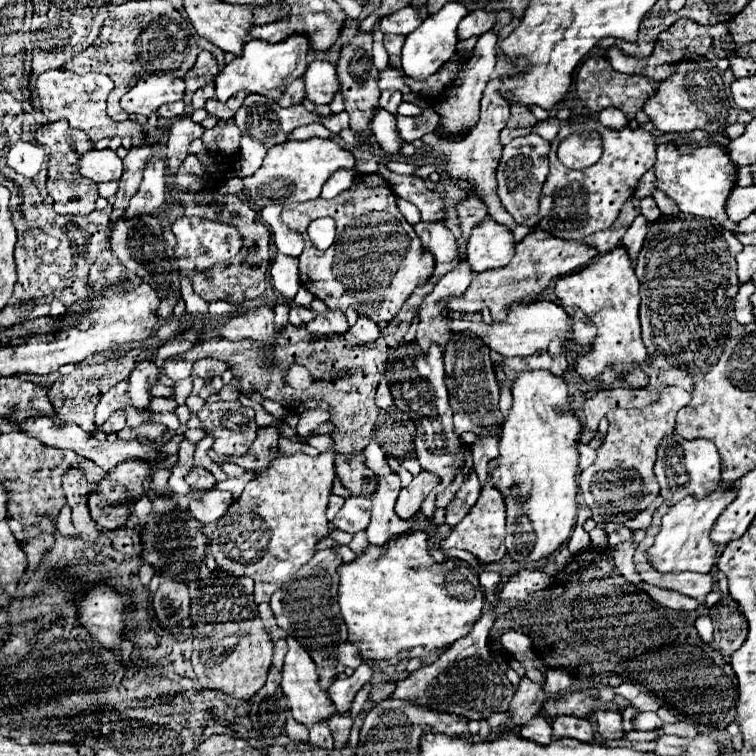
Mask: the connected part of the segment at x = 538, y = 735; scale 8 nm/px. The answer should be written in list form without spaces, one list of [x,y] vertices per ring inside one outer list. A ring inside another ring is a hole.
[[[536,715],[534,719],[530,719],[524,727],[520,727],[520,737],[536,741],[540,745],[548,745],[552,741],[552,725],[548,719],[544,719],[544,715]]]

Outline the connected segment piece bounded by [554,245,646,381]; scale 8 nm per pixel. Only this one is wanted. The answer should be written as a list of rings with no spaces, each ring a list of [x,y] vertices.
[[[622,245],[614,247],[604,255],[598,255],[584,269],[556,279],[554,293],[560,299],[560,303],[568,311],[572,311],[570,307],[580,307],[598,327],[592,351],[578,357],[576,361],[576,371],[582,379],[586,381],[598,379],[608,365],[614,365],[618,377],[622,377],[624,371],[646,361],[646,347],[640,337],[640,321],[638,321],[638,305],[640,305],[638,289],[640,283],[634,275],[634,263],[632,259],[628,259],[628,251],[624,251]]]

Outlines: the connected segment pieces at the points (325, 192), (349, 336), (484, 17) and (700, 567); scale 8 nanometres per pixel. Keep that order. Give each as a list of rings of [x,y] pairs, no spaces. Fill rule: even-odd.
[[[340,169],[336,171],[328,183],[324,183],[324,189],[322,189],[322,197],[324,199],[332,199],[336,195],[340,195],[342,191],[346,191],[354,181],[354,173],[352,171],[346,171],[346,169]]]
[[[358,317],[358,321],[346,331],[346,341],[350,345],[362,345],[362,343],[370,343],[376,341],[380,335],[380,327],[376,323],[372,323],[372,319],[368,317]]]
[[[481,10],[472,11],[460,21],[458,39],[468,39],[472,35],[482,35],[482,33],[490,31],[492,25],[494,25],[492,13],[486,13],[486,11]]]
[[[722,483],[720,487],[716,487],[716,491],[708,493],[704,499],[692,499],[692,495],[688,495],[688,499],[682,499],[680,503],[672,505],[668,513],[662,517],[662,529],[656,535],[654,545],[648,549],[648,555],[652,557],[650,565],[660,573],[668,573],[668,571],[710,573],[718,557],[718,545],[710,541],[708,533],[714,521],[718,519],[718,515],[728,507],[728,503],[732,503],[734,495],[736,489],[732,485]]]

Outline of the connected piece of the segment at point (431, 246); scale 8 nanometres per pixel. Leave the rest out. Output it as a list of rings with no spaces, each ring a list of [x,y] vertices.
[[[420,221],[414,225],[414,229],[420,235],[422,243],[428,247],[428,251],[432,251],[432,255],[436,259],[436,269],[434,269],[434,277],[432,277],[432,281],[436,283],[446,271],[452,271],[454,265],[458,263],[456,239],[444,223]]]

